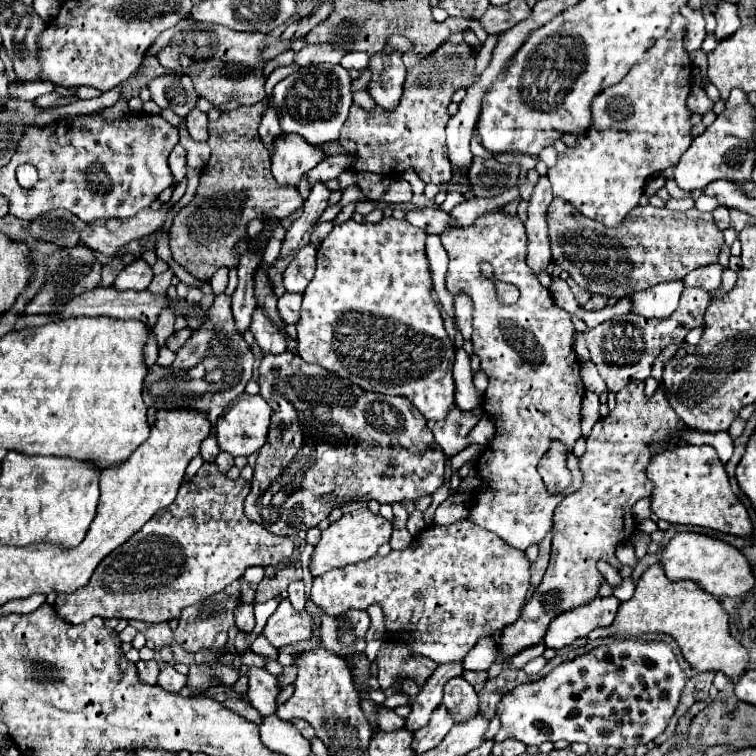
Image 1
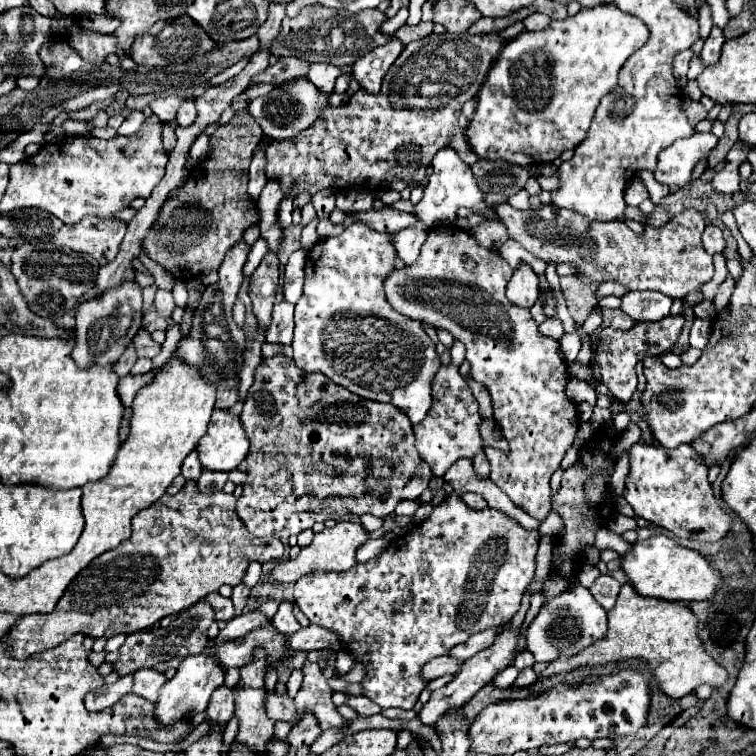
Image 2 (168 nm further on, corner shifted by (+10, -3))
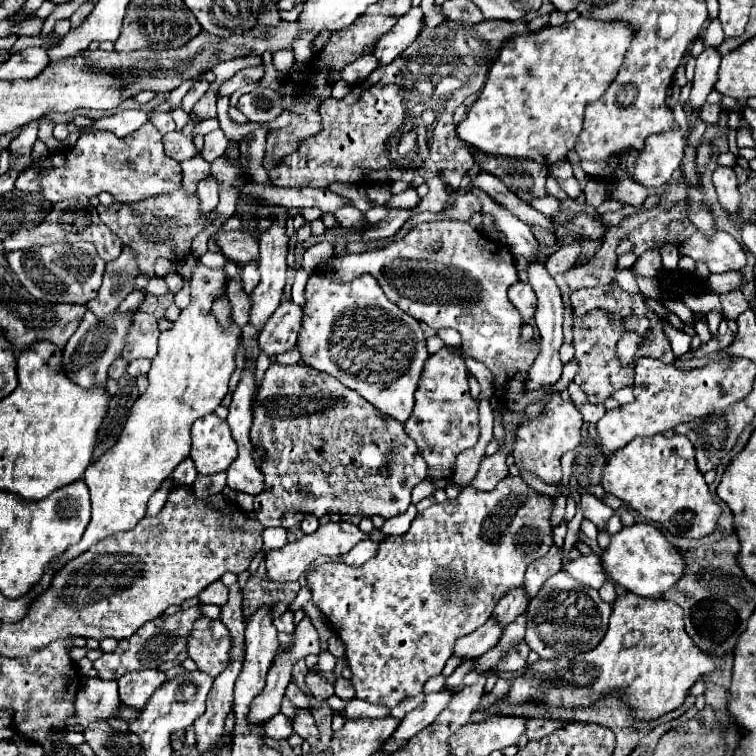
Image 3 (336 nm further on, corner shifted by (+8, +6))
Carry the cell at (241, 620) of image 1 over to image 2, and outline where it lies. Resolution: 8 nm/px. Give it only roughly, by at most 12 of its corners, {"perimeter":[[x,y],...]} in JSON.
{"perimeter":[[218,592],[208,594],[214,608],[214,618],[228,622],[234,618],[234,606],[230,598]]}

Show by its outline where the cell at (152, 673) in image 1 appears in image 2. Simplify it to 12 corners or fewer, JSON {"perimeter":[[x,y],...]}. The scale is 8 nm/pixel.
{"perimeter":[[132,674],[90,690],[86,710],[110,708],[132,688]]}

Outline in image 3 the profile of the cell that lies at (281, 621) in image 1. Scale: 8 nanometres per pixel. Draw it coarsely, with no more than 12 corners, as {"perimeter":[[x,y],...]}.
{"perimeter":[[200,617],[188,655],[218,677],[230,661],[232,635],[222,621]]}

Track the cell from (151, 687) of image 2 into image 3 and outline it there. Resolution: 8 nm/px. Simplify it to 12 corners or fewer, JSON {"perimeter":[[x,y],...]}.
{"perimeter":[[140,669],[118,679],[120,701],[142,709],[166,681],[158,669]]}

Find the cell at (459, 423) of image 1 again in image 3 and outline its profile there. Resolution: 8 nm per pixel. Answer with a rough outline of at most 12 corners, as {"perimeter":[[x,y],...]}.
{"perimeter":[[460,347],[430,355],[404,423],[428,477],[480,435]]}

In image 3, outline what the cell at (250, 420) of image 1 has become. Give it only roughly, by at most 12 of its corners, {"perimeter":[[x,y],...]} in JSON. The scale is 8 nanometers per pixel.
{"perimeter":[[194,421],[190,457],[202,475],[226,471],[238,457],[228,421]]}

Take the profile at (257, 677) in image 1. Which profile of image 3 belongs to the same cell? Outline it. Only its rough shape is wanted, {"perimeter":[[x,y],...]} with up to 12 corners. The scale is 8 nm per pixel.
{"perimeter":[[296,709],[294,733],[318,741],[318,727],[308,709]]}

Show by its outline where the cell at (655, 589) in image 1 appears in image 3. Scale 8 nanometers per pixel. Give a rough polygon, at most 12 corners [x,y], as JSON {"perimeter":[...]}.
{"perimeter":[[624,593],[598,647],[536,661],[506,699],[586,707],[626,689],[636,719],[716,669],[680,605]]}

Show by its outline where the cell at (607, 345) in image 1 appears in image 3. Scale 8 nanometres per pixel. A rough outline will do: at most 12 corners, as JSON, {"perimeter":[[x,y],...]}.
{"perimeter":[[624,331],[616,357],[624,369],[632,367],[646,337]]}

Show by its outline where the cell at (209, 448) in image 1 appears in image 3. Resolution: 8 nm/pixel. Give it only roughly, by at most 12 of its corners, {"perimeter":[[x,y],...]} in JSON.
{"perimeter":[[184,459],[172,479],[176,485],[192,485],[196,479],[194,461]]}

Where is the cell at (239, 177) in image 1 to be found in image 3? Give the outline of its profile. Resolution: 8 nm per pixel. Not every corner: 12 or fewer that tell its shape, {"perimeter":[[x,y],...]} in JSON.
{"perimeter":[[184,187],[136,203],[98,205],[100,219],[154,261],[186,261],[192,239],[218,221]]}

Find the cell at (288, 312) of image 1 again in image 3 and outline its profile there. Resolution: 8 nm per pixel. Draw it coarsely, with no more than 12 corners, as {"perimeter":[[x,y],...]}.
{"perimeter":[[284,301],[258,345],[270,357],[296,347],[302,307]]}

